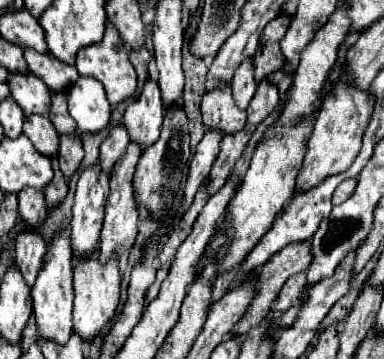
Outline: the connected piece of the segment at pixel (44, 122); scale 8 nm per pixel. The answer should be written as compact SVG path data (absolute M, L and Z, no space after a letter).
M26 116L24 134L32 140L40 154L52 156L58 152L58 132L54 132L54 124L50 124L48 116Z

